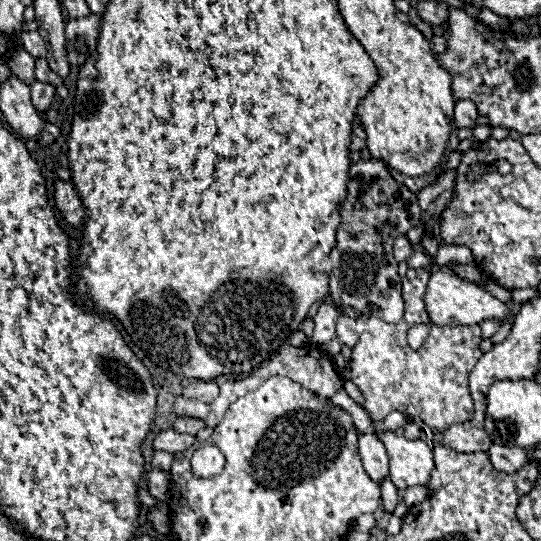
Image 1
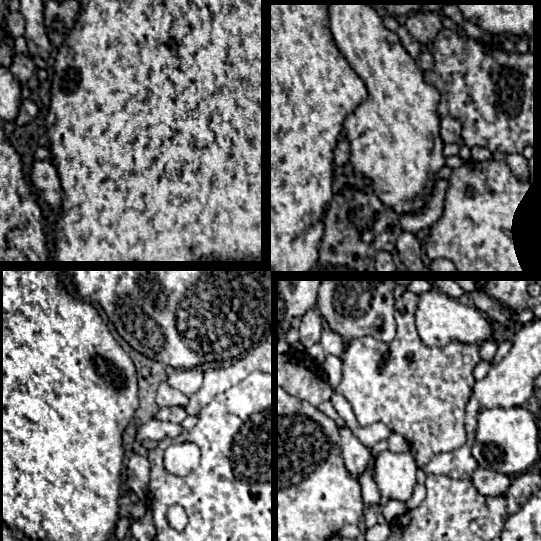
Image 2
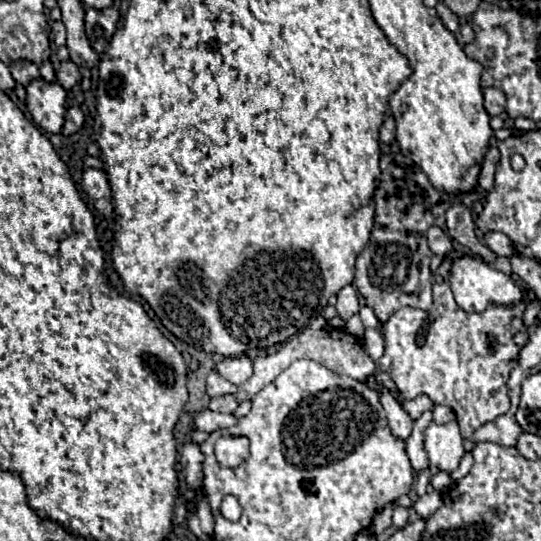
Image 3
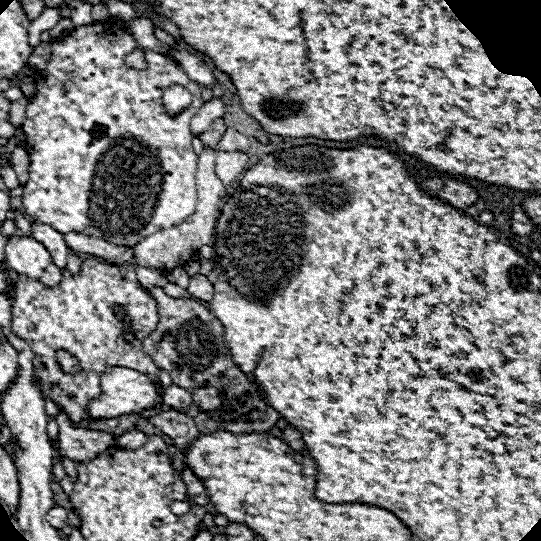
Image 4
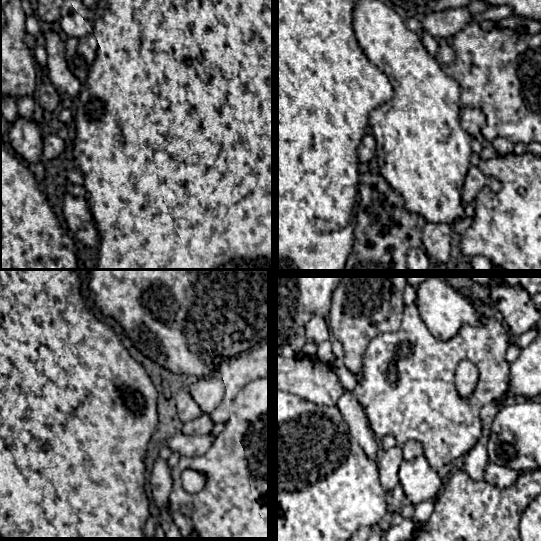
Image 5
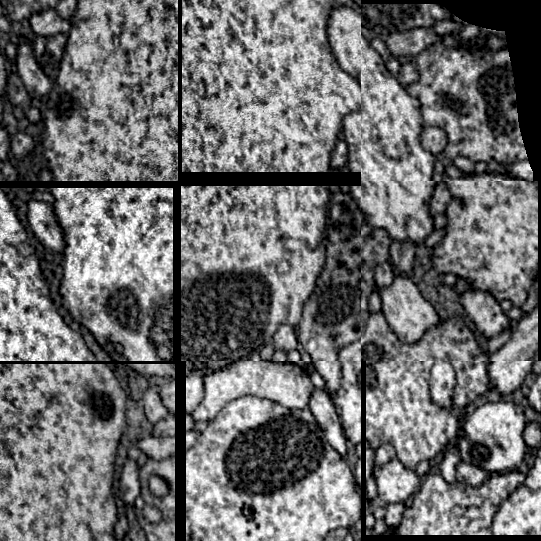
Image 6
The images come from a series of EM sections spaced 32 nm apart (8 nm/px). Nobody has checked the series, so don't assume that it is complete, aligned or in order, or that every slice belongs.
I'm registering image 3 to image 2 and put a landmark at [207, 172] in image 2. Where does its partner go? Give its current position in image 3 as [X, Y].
[255, 171]

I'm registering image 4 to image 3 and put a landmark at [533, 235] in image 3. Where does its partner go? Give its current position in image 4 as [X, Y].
[116, 467]

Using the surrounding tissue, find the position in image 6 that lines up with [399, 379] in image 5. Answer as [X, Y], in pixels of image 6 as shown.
[373, 378]

